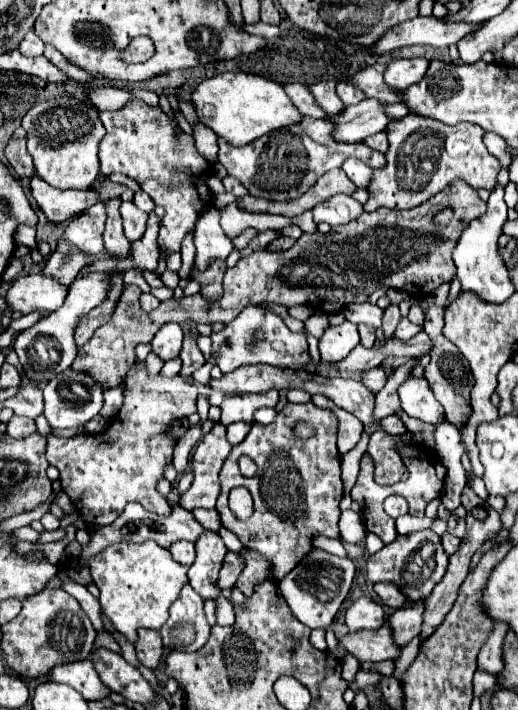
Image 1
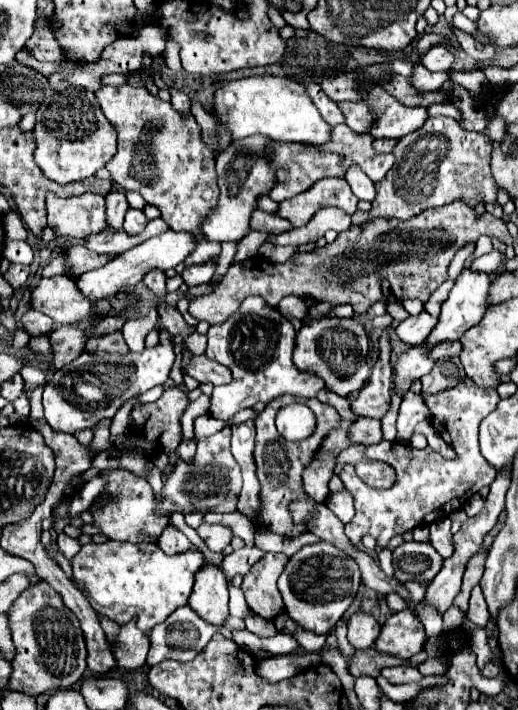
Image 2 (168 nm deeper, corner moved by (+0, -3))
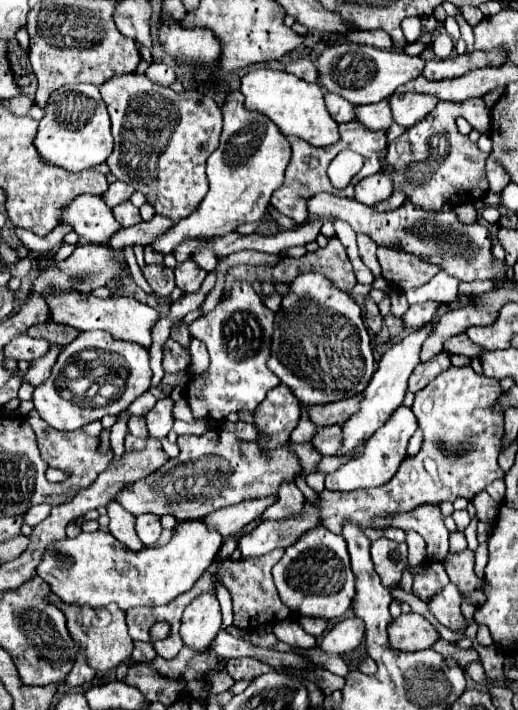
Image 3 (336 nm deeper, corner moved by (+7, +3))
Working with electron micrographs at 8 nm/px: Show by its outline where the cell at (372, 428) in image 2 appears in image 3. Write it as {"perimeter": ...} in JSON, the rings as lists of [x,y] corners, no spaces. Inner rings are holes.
{"perimeter":[[[327,426],[327,428],[319,428],[315,432],[315,436],[311,438],[313,448],[321,454],[321,456],[333,456],[337,450],[337,442],[341,442],[341,426]]]}

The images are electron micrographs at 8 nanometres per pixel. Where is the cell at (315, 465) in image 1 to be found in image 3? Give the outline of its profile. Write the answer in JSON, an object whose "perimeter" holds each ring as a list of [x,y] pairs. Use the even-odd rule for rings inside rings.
{"perimeter":[[[279,384],[273,390],[269,390],[265,402],[257,406],[253,416],[257,428],[261,430],[259,444],[261,446],[275,444],[277,448],[289,440],[291,430],[299,424],[301,410],[291,390],[285,384]]]}

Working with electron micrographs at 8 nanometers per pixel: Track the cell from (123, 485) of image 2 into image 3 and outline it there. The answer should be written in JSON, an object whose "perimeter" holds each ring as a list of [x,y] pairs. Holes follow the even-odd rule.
{"perimeter":[[[111,502],[107,506],[107,516],[109,516],[109,532],[121,542],[125,544],[129,550],[141,550],[143,542],[137,538],[135,532],[135,516],[129,514],[123,506],[119,506],[117,502]]]}

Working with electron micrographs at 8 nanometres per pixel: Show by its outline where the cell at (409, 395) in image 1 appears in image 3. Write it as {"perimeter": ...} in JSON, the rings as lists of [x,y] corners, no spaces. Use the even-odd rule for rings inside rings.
{"perimeter":[[[401,406],[393,412],[393,416],[389,418],[389,422],[385,422],[365,444],[365,450],[359,458],[349,460],[347,464],[343,464],[339,470],[331,472],[325,476],[325,488],[327,490],[349,490],[349,488],[377,488],[387,484],[401,460],[407,456],[407,442],[413,436],[413,432],[417,430],[417,418],[413,414],[411,408]]]}

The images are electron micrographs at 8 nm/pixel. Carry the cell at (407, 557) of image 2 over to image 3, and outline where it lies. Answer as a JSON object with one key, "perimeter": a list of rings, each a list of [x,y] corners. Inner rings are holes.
{"perimeter":[[[379,538],[379,540],[373,540],[373,542],[371,542],[371,560],[373,560],[373,564],[375,564],[375,572],[379,574],[381,584],[387,586],[387,588],[393,588],[393,586],[399,584],[401,572],[403,572],[403,568],[407,566],[403,546],[405,546],[405,544],[397,544],[397,542],[387,540],[387,538]]]}

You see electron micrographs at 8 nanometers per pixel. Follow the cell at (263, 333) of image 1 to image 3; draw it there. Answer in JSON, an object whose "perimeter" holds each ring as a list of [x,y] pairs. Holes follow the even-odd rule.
{"perimeter":[[[235,282],[229,296],[225,296],[213,312],[195,320],[189,330],[191,336],[197,336],[207,344],[211,360],[207,372],[191,378],[185,388],[193,418],[221,422],[231,412],[253,412],[265,400],[267,392],[279,384],[279,378],[267,368],[273,312],[265,308],[261,296],[253,290],[251,284]]]}

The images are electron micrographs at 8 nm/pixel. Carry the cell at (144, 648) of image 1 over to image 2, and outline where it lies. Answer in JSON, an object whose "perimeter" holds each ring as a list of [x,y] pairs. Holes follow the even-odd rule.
{"perimeter":[[[132,622],[132,624],[126,624],[120,628],[120,634],[116,638],[114,658],[120,668],[136,670],[146,664],[148,648],[150,648],[148,636],[144,632],[140,632],[138,626]]]}

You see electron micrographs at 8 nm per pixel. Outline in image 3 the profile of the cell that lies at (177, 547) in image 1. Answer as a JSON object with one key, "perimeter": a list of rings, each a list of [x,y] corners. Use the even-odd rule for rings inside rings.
{"perimeter":[[[141,514],[141,516],[137,516],[135,530],[137,530],[137,536],[141,538],[141,542],[145,546],[153,546],[159,540],[159,536],[161,536],[159,516],[155,516],[155,514]]]}

